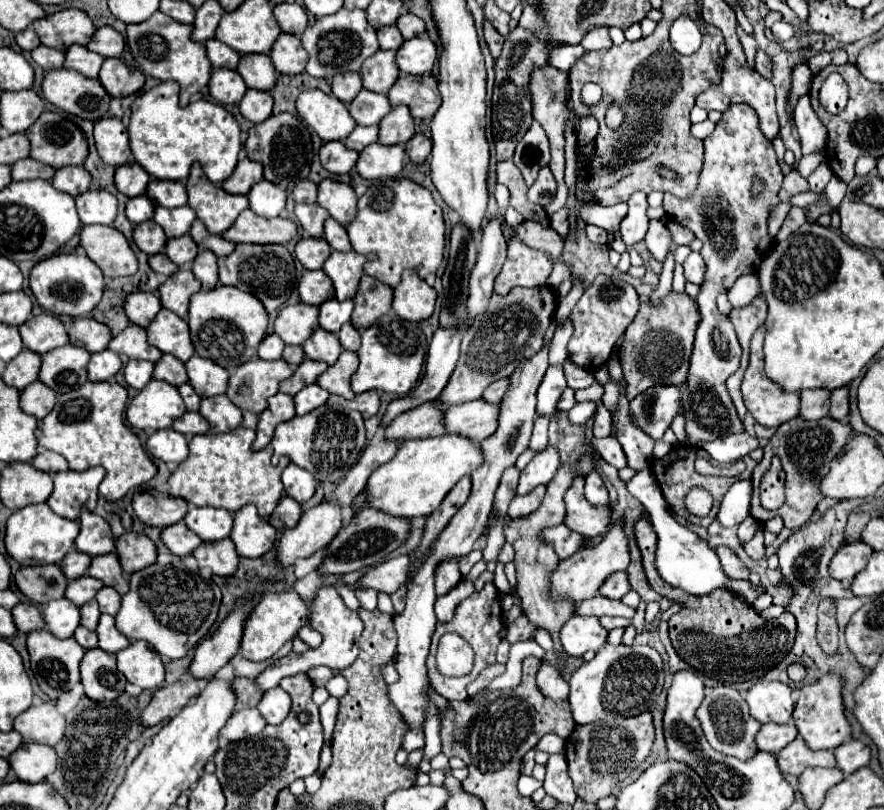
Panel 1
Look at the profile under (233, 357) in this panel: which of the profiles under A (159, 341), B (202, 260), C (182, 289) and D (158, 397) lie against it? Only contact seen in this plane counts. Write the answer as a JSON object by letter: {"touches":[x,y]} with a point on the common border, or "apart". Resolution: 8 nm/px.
{"A":{"touches":[190,336]},"B":{"touches":[210,289]},"C":{"touches":[189,302]},"D":"apart"}

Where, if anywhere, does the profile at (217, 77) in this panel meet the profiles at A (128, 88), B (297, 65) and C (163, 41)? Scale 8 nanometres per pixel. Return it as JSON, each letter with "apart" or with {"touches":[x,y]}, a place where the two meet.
{"A":"apart","B":"apart","C":{"touches":[209,78]}}

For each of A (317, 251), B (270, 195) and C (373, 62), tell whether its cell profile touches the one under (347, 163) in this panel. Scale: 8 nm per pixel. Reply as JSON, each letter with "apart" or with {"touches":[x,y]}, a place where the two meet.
{"A":"apart","B":"apart","C":"apart"}

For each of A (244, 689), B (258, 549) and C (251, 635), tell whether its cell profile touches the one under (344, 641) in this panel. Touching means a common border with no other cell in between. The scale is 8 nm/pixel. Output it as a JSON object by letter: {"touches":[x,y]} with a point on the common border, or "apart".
{"A":{"touches":[257,685]},"B":"apart","C":{"touches":[308,615]}}

